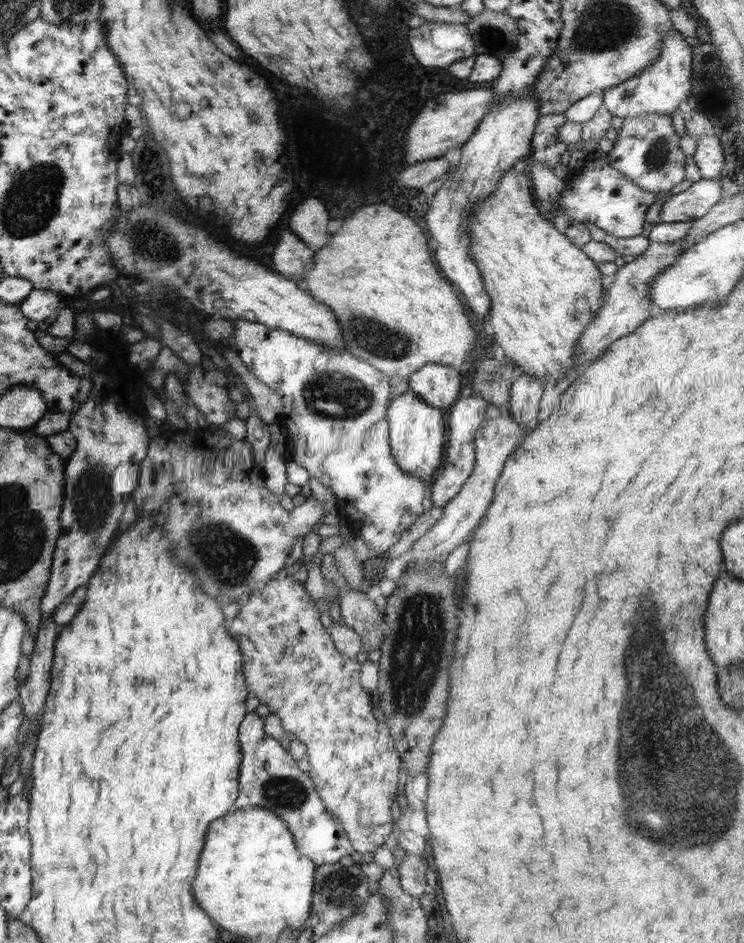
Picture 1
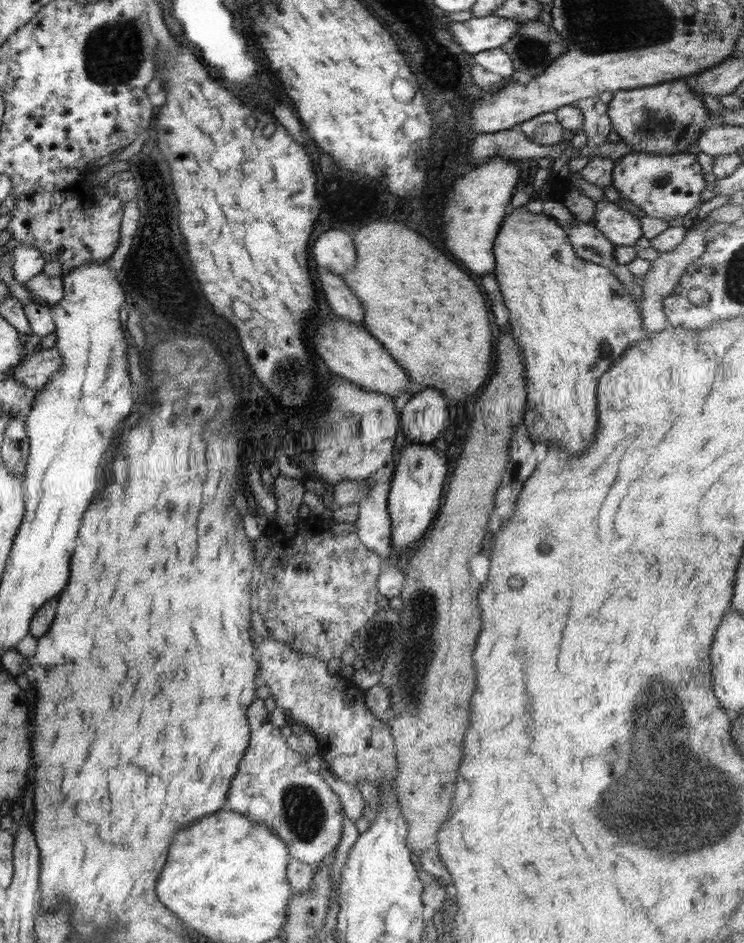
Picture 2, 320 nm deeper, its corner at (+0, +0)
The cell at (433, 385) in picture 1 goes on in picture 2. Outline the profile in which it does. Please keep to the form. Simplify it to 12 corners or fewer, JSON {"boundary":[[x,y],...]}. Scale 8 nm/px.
{"boundary":[[417,388],[400,414],[406,440],[429,444],[448,428],[448,398]]}

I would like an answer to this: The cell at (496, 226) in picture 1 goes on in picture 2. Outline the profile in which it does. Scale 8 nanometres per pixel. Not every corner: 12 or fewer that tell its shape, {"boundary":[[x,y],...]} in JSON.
{"boundary":[[554,218],[494,239],[534,442],[584,452],[640,307]]}

